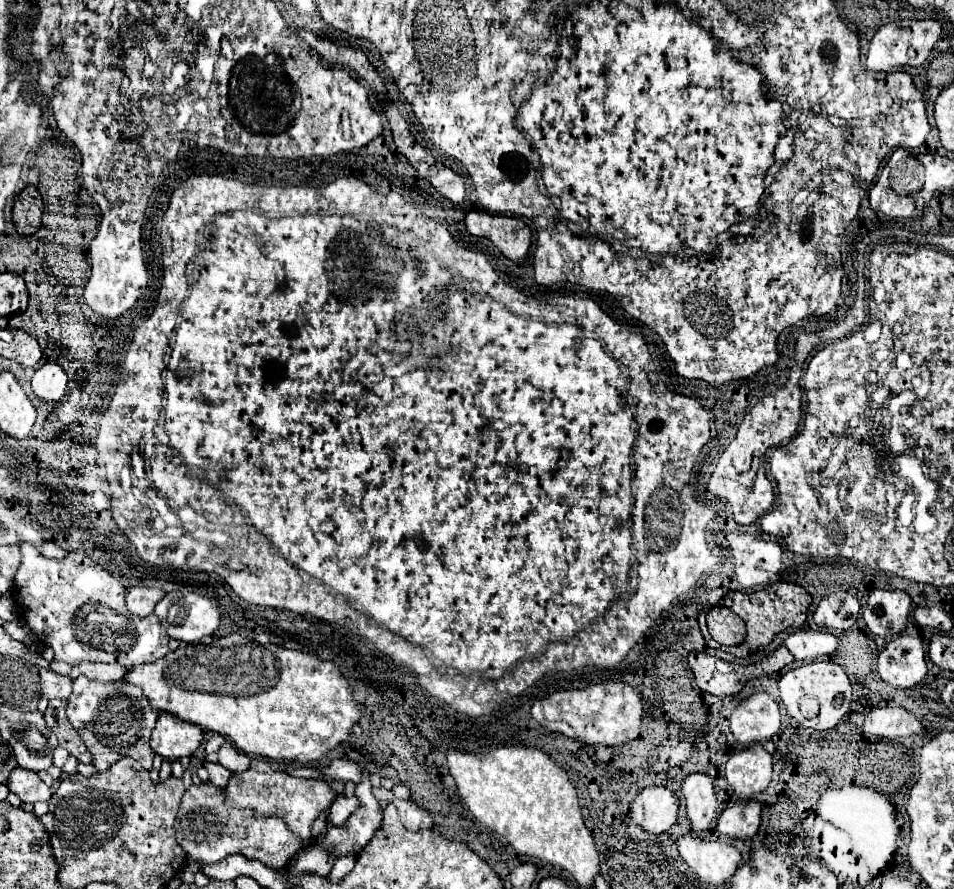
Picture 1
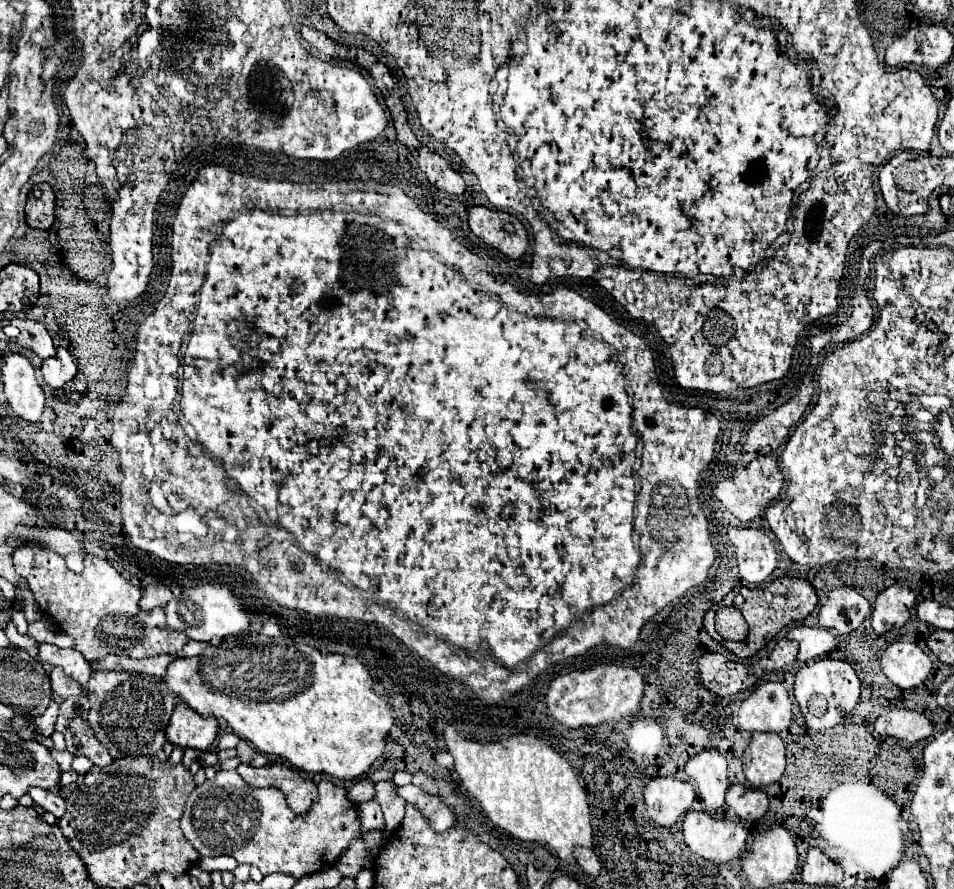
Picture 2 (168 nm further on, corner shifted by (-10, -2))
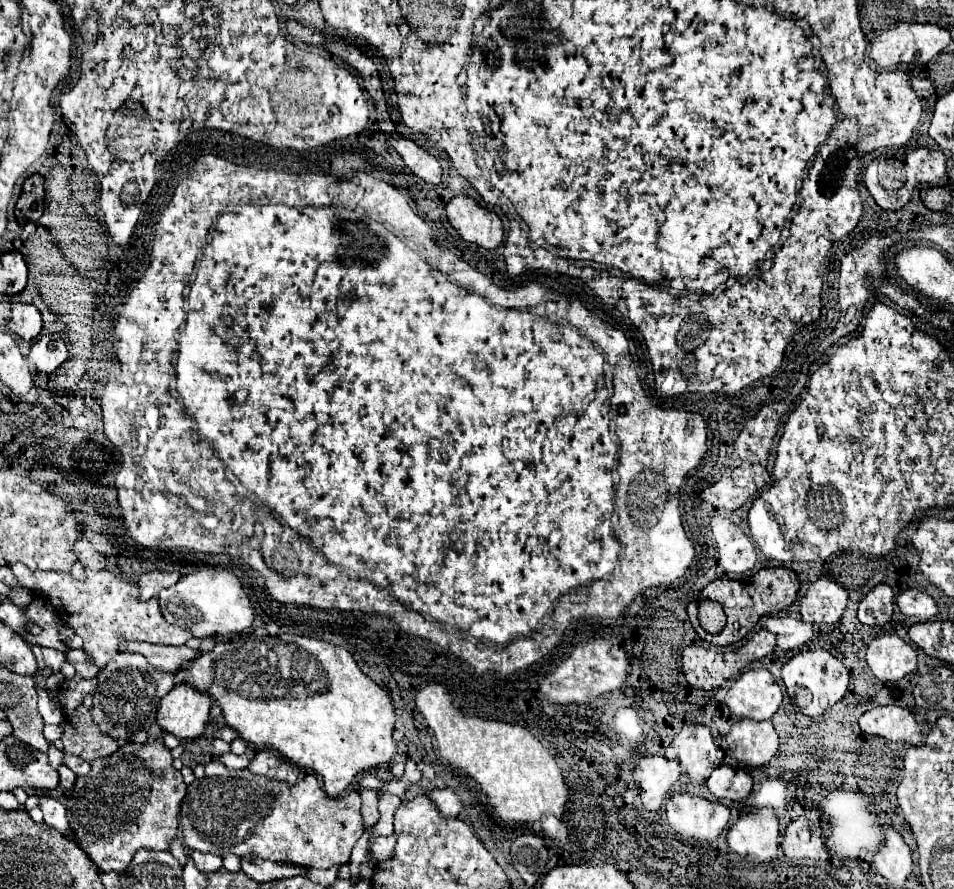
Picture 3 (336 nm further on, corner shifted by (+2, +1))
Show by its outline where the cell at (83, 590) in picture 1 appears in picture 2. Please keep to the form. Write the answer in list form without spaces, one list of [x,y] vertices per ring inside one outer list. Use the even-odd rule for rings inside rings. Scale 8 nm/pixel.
[[[18,547],[14,551],[14,569],[28,581],[40,611],[44,615],[48,615],[66,635],[70,635],[74,639],[74,649],[80,651],[86,661],[100,659],[108,653],[126,653],[132,659],[144,659],[144,657],[156,657],[156,655],[176,655],[178,657],[182,653],[182,647],[188,641],[188,637],[182,631],[170,629],[166,625],[162,607],[156,607],[152,611],[142,611],[138,607],[138,601],[142,597],[140,589],[136,585],[132,585],[128,579],[124,579],[110,563],[106,563],[100,557],[86,555],[84,571],[74,573],[66,567],[64,557],[50,549]]]

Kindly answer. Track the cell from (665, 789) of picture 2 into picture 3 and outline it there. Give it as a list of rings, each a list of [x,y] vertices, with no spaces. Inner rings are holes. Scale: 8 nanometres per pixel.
[[[658,754],[640,758],[638,766],[634,768],[634,782],[638,784],[644,808],[658,810],[678,778],[680,764],[676,760],[668,760]]]

